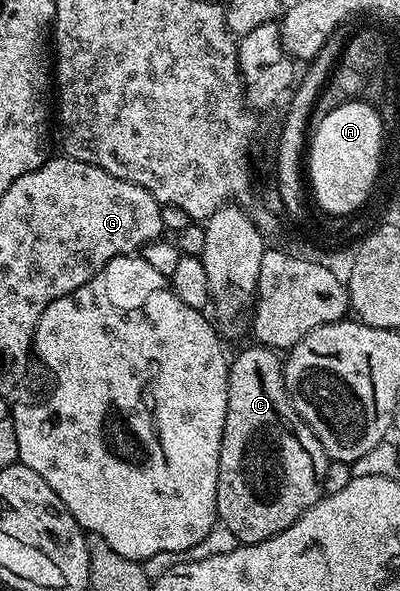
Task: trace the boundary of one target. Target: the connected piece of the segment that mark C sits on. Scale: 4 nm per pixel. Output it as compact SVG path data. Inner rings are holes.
M244 348L228 365L228 397L226 426L222 430L222 446L218 454L218 498L216 515L240 544L257 544L282 534L303 512L310 510L325 495L324 479L329 458L322 442L301 420L288 397L284 381L284 361L274 348Z

